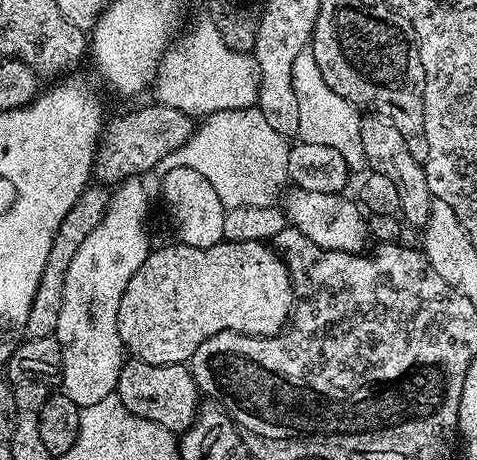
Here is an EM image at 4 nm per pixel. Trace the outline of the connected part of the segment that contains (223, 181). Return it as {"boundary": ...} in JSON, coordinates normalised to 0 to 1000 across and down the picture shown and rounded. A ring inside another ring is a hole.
{"boundary":[[[541,230],[514,237],[472,237],[432,252],[411,274],[400,309],[379,315],[354,341],[329,350],[323,378],[338,385],[354,367],[398,363],[403,354],[447,402],[470,452],[505,446],[570,446],[585,424],[585,396],[602,389],[602,352],[610,311],[558,267]],[[400,328],[409,346],[400,346]]]}

